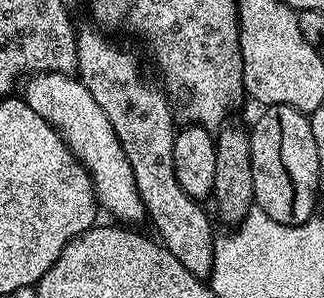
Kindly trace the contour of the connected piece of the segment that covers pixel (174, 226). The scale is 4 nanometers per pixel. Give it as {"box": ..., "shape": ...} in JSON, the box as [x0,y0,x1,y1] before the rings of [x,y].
{"box":[77,34,217,280],"shape":[[[80,34],[77,42],[77,78],[89,93],[93,93],[93,101],[105,109],[105,117],[109,117],[117,141],[121,141],[121,149],[133,169],[146,214],[149,219],[151,215],[151,223],[155,226],[154,234],[167,251],[189,269],[189,273],[206,280],[213,269],[217,235],[211,232],[212,216],[203,212],[204,204],[190,199],[185,189],[177,185],[177,173],[173,173],[177,120],[166,94],[147,87],[146,81],[139,76],[138,61],[129,52],[114,47],[99,35]]]}

